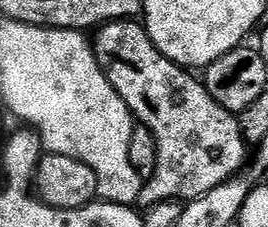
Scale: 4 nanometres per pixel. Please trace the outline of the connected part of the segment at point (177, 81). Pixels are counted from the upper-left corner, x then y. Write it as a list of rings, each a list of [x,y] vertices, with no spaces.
[[[138,20],[100,25],[93,48],[109,83],[131,108],[136,122],[149,127],[159,148],[155,172],[144,180],[138,200],[144,210],[166,201],[196,201],[243,172],[249,161],[249,146],[240,118],[221,107],[194,72],[161,55]]]

